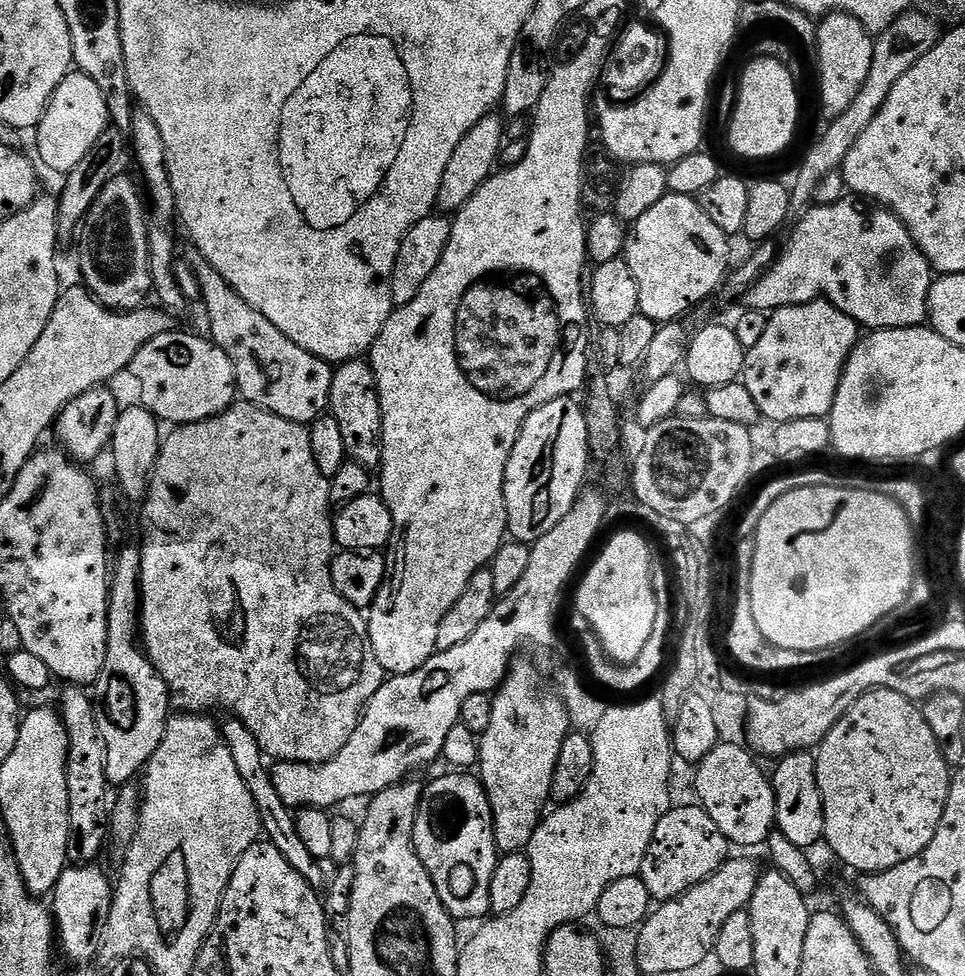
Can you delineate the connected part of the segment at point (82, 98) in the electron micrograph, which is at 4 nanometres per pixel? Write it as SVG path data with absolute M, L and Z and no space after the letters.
M79 70L73 71L54 90L48 103L48 109L34 129L36 135L36 152L40 155L39 163L52 172L67 174L94 150L94 142L102 138L102 134L110 127L106 98L102 98L102 90L91 78L86 78Z

